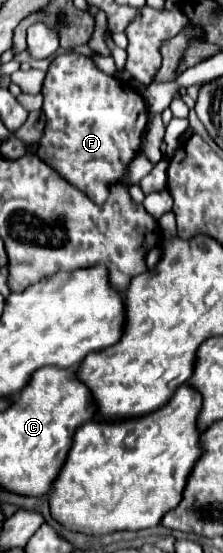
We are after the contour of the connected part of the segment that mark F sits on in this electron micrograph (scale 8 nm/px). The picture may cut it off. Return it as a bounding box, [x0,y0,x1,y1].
[36,53,148,203]

